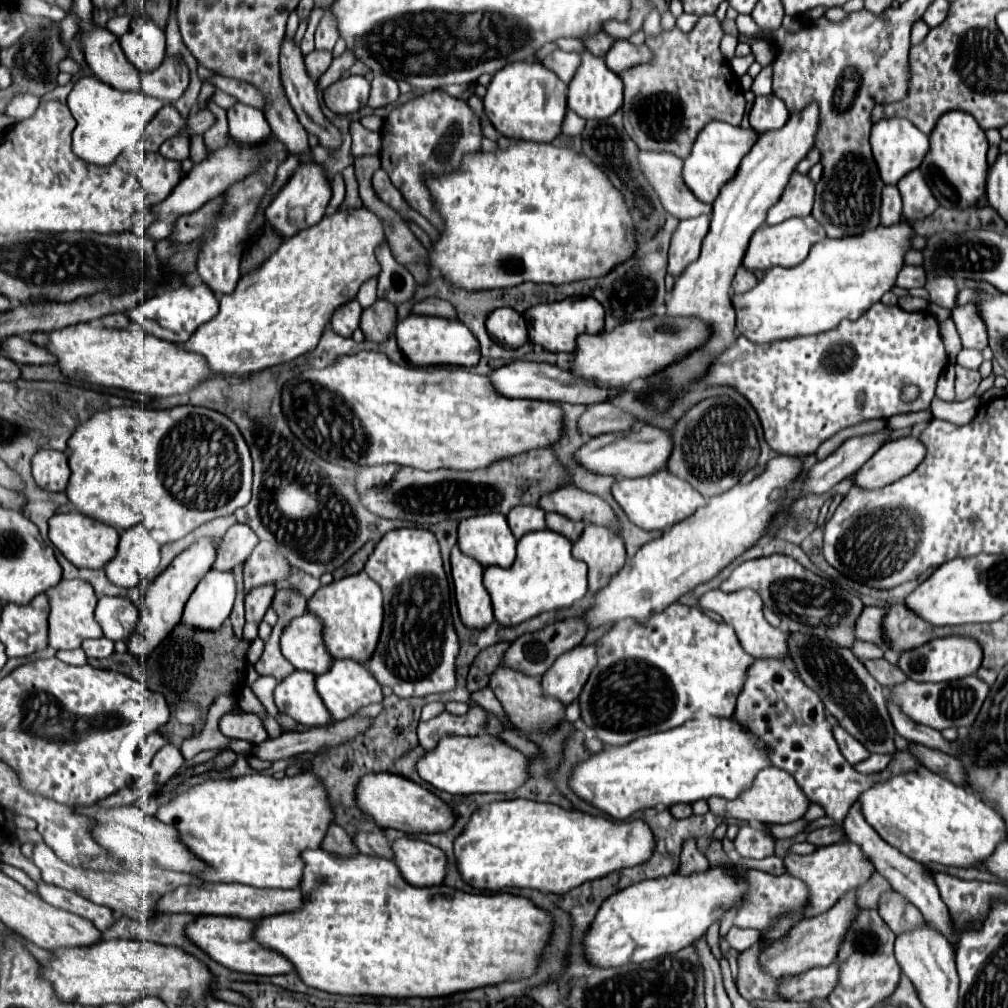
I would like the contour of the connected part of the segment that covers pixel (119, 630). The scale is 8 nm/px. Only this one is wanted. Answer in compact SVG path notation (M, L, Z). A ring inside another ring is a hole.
M100 597L94 617L104 631L104 637L110 637L112 641L128 639L138 625L138 609L126 597Z

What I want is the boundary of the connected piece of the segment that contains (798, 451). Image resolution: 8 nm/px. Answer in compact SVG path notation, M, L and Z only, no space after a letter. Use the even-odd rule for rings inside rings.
M882 303L872 305L858 321L842 321L836 329L818 333L814 337L794 337L790 341L774 341L770 345L756 345L746 337L738 337L728 349L724 349L710 369L702 375L698 387L728 385L748 399L760 417L766 443L780 455L812 455L818 445L830 439L840 429L856 425L864 419L892 417L896 413L922 411L930 407L936 391L938 377L948 363L944 343L940 339L938 321L930 311L908 313L900 307L886 307ZM906 385L920 389L918 397L910 403L900 401L900 393ZM864 391L864 411L860 411L856 395Z

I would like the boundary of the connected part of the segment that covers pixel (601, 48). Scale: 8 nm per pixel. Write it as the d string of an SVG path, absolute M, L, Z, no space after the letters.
M598 33L598 35L594 35L594 37L586 37L584 39L584 45L586 45L586 49L590 49L590 53L594 53L596 57L604 57L610 49L612 49L612 45L614 45L616 41L614 41L614 37L610 37L608 33Z

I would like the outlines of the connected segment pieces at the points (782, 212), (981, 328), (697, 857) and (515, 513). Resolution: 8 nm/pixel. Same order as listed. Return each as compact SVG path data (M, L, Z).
M794 173L790 183L782 195L782 199L768 211L766 225L778 225L792 217L806 217L810 215L814 205L814 183L808 175Z
M974 301L954 307L952 319L958 327L962 345L966 349L984 349L988 345L988 331L986 331L986 325L982 323L978 305Z
M688 839L682 845L682 855L680 855L680 873L690 873L690 871L706 871L708 869L708 861L704 857L704 853L698 851L696 841Z
M518 505L508 513L506 519L508 519L508 525L510 525L516 539L520 539L522 535L526 535L530 531L546 529L544 511L534 505Z

